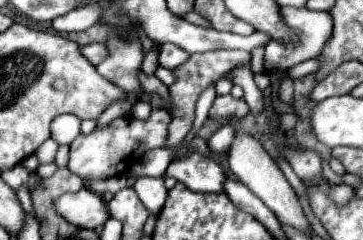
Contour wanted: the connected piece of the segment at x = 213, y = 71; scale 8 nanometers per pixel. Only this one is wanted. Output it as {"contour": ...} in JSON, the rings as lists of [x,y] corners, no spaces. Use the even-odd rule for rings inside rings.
{"contour":[[[216,49],[216,51],[208,51],[208,53],[196,53],[196,55],[190,55],[190,59],[176,67],[172,73],[176,75],[176,83],[170,87],[170,95],[172,95],[172,101],[176,103],[176,107],[180,107],[180,117],[178,115],[172,115],[172,127],[170,127],[170,137],[168,137],[168,147],[174,147],[178,145],[186,133],[192,129],[192,121],[194,121],[194,105],[196,105],[196,99],[198,95],[214,81],[218,81],[224,73],[232,71],[234,67],[238,65],[246,65],[250,63],[250,53],[248,51],[232,51],[232,49]]]}

